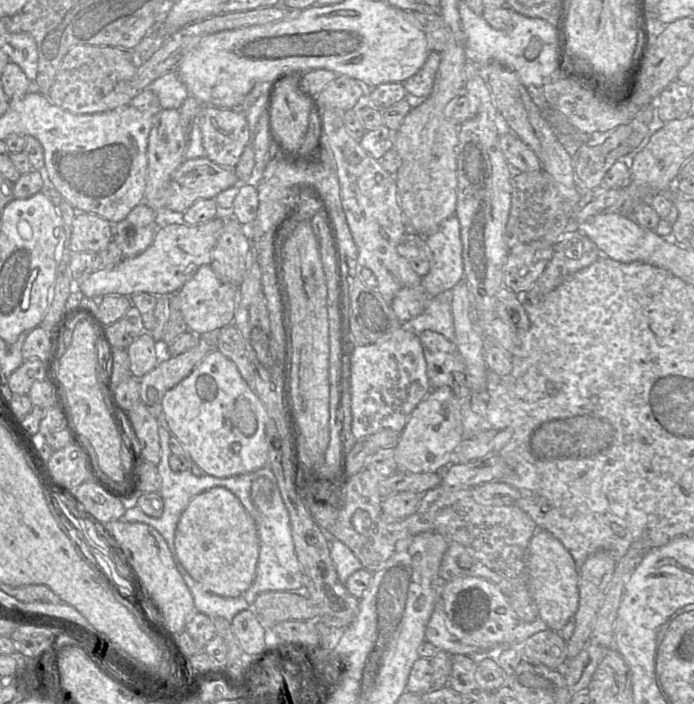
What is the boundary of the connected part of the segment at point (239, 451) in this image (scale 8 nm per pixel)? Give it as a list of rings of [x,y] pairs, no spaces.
[[[212,350],[184,380],[166,392],[162,409],[171,435],[177,437],[207,475],[226,478],[253,473],[268,465],[266,409],[243,380],[236,365],[219,350]]]

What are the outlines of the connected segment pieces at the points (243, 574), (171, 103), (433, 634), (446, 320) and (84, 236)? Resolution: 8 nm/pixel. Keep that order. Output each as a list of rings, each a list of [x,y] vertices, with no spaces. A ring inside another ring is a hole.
[[[213,487],[190,501],[178,521],[174,545],[189,575],[205,590],[218,596],[242,596],[254,580],[259,556],[255,522],[225,487]]]
[[[176,68],[156,79],[146,89],[150,89],[158,96],[162,109],[179,110],[189,96]]]
[[[440,599],[437,600],[431,617],[425,628],[425,640],[431,643],[437,650],[445,651],[450,655],[467,655],[476,659],[495,657],[499,650],[481,651],[473,646],[462,644],[452,635],[447,626],[447,617]]]
[[[451,290],[432,298],[422,314],[403,326],[407,326],[417,334],[427,330],[434,331],[455,343]]]
[[[78,212],[73,220],[70,250],[74,253],[100,253],[113,240],[113,225],[104,218]]]

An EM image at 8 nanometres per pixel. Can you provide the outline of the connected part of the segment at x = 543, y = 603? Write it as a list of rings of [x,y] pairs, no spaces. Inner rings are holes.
[[[537,529],[532,536],[527,552],[528,587],[537,606],[538,617],[542,619],[548,629],[559,632],[573,619],[579,602],[578,571],[571,554],[562,543],[546,530]]]

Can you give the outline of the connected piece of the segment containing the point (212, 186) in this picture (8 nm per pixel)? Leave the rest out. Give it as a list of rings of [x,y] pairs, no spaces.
[[[207,157],[185,159],[167,183],[166,209],[183,213],[196,201],[215,199],[222,191],[239,184],[235,170],[232,168],[224,168]]]

